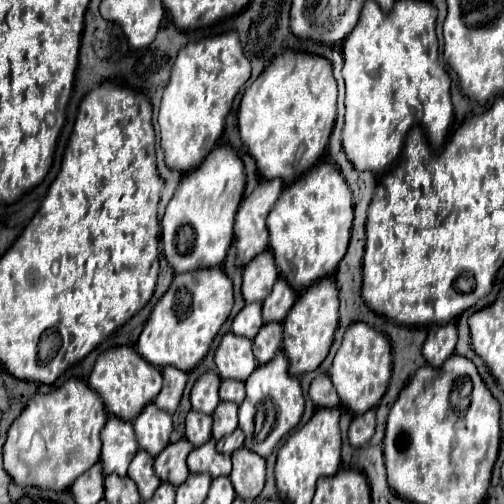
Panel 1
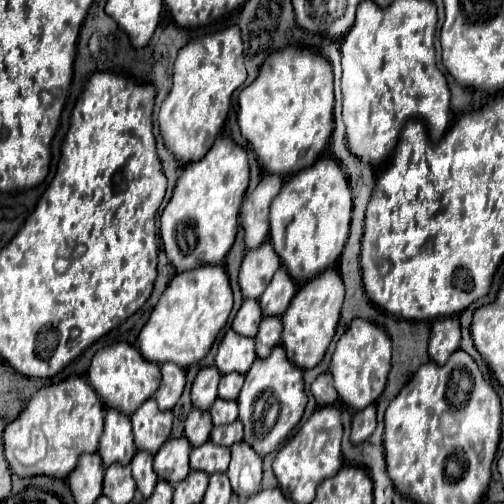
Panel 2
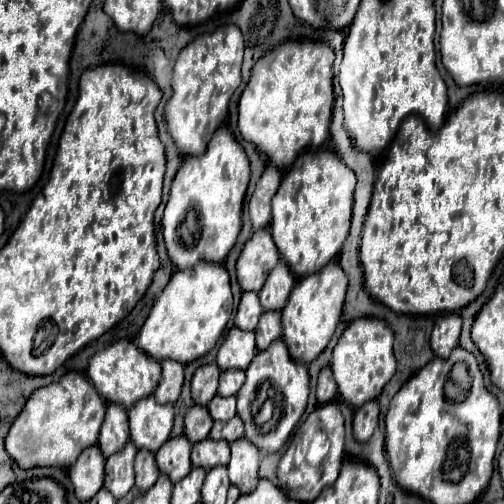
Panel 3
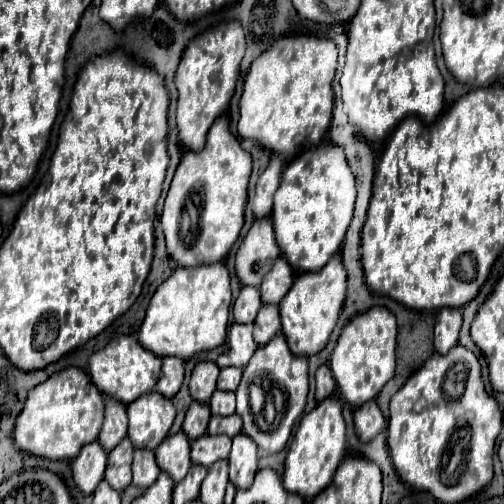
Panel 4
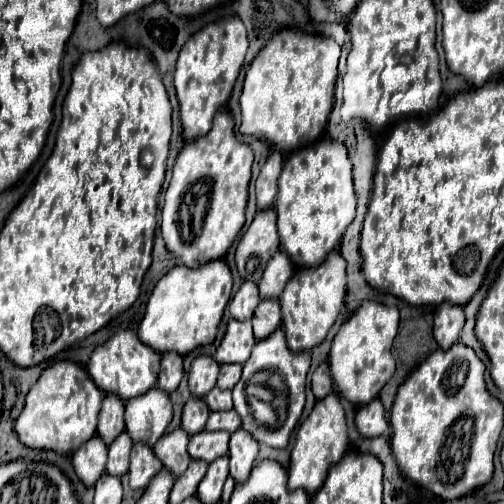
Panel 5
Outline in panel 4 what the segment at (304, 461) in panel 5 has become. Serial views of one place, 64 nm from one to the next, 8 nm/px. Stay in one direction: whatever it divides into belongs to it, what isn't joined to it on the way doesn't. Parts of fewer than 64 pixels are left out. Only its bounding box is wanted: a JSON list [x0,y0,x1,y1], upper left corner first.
[282,398,346,500]

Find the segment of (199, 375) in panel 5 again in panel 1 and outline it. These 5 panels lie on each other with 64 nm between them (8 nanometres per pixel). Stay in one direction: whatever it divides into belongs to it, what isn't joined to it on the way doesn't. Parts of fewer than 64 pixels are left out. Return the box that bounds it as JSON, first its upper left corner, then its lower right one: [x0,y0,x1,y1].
[190,372,220,414]

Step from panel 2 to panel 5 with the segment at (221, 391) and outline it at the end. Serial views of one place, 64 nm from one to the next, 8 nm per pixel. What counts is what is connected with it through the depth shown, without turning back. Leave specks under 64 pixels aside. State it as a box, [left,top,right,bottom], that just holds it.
[218,364,242,388]

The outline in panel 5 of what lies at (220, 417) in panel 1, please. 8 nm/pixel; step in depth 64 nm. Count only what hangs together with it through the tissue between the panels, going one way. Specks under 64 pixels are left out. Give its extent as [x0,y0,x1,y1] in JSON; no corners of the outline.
[204,388,232,410]

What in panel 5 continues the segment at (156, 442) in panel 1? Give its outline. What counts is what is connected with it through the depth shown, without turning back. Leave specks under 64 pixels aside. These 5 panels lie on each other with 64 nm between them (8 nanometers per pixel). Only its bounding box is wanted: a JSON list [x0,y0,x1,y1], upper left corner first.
[126,388,172,446]

